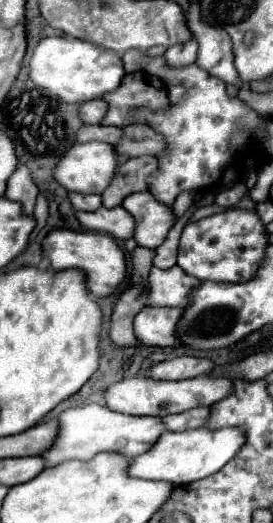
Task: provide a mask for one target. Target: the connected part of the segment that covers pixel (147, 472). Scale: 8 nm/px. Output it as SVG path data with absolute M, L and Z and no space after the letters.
M239 427L227 429L189 429L179 433L165 433L147 453L135 457L129 467L129 475L153 481L169 481L169 483L191 483L217 473L225 463L229 463L237 451L243 447L247 433Z

